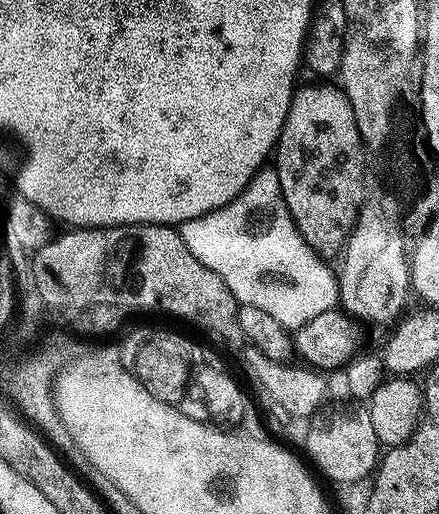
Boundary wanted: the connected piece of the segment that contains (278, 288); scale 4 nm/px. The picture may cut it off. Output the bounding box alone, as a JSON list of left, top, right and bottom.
[177,168,339,331]

